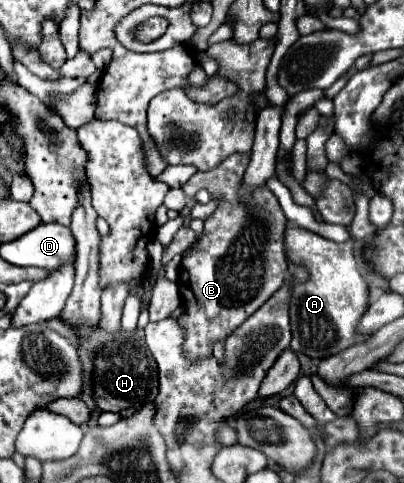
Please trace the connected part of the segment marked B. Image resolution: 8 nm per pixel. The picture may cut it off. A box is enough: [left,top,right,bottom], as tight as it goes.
[179,154,287,358]

